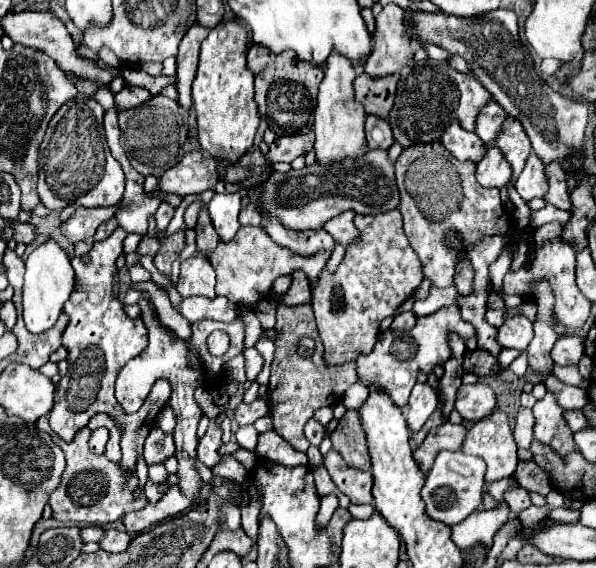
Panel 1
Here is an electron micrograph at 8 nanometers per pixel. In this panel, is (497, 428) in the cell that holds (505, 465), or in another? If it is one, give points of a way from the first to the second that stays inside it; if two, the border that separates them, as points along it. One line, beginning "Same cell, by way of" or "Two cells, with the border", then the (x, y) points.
Same cell, by way of (500, 446)

